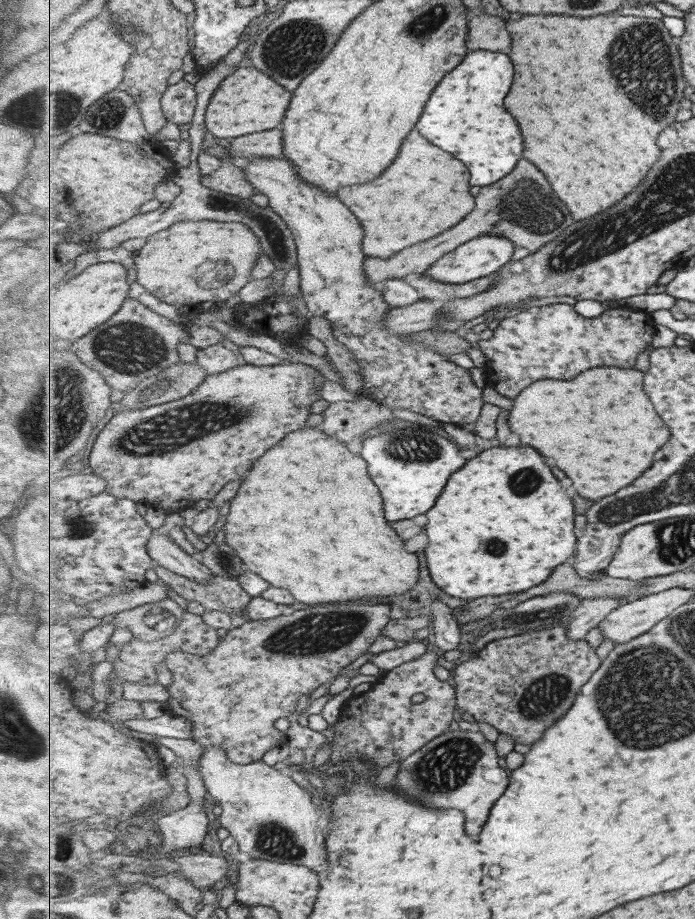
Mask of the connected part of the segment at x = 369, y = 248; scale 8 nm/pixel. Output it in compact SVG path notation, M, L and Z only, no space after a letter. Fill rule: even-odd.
M418 130L408 136L408 144L404 144L404 152L400 152L400 160L388 168L384 176L378 180L372 180L370 184L356 184L356 186L344 186L340 192L342 200L348 200L348 206L364 220L366 228L366 242L364 250L374 258L394 258L408 246L430 240L450 228L454 228L466 219L470 212L476 208L476 196L472 196L472 184L470 184L470 168L458 160L454 154L438 148L432 144L426 136L422 136Z

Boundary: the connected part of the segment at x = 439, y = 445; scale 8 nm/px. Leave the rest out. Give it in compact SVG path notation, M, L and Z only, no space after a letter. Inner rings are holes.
M402 425L399 427L390 426L392 432L382 432L374 436L374 434L365 434L363 438L362 456L372 464L370 468L372 478L376 480L376 484L380 484L380 490L384 494L386 500L386 516L392 522L400 522L400 520L408 520L408 518L416 518L420 514L428 514L438 498L442 496L442 492L446 490L450 478L468 464L468 460L460 454L460 448L448 438L440 436L430 431L428 428L416 425Z

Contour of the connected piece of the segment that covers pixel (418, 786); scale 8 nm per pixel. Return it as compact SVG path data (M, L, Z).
M474 728L458 731L449 730L438 739L432 740L424 749L403 761L398 773L398 782L400 782L400 788L396 784L398 790L408 792L410 796L416 796L416 800L424 800L424 804L428 804L428 806L460 808L460 810L468 812L468 832L472 832L472 836L480 836L488 818L490 818L492 808L496 806L496 802L504 796L504 792L510 786L510 774L500 764L496 744L490 742L482 732Z

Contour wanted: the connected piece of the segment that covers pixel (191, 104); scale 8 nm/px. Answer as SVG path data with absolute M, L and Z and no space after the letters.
M182 79L173 84L163 96L163 109L170 122L188 124L196 116L198 92L196 86Z

